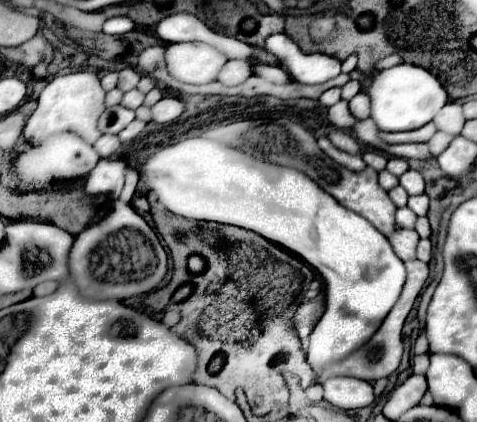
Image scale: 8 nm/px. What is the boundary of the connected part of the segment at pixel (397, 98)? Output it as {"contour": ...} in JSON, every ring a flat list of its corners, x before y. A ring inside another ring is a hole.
{"contour":[[406,62,388,70,380,70,374,76,366,94,370,96,370,118,376,122,380,130,386,132,416,130,428,124,438,114,438,110,448,102,446,90,428,70]]}

